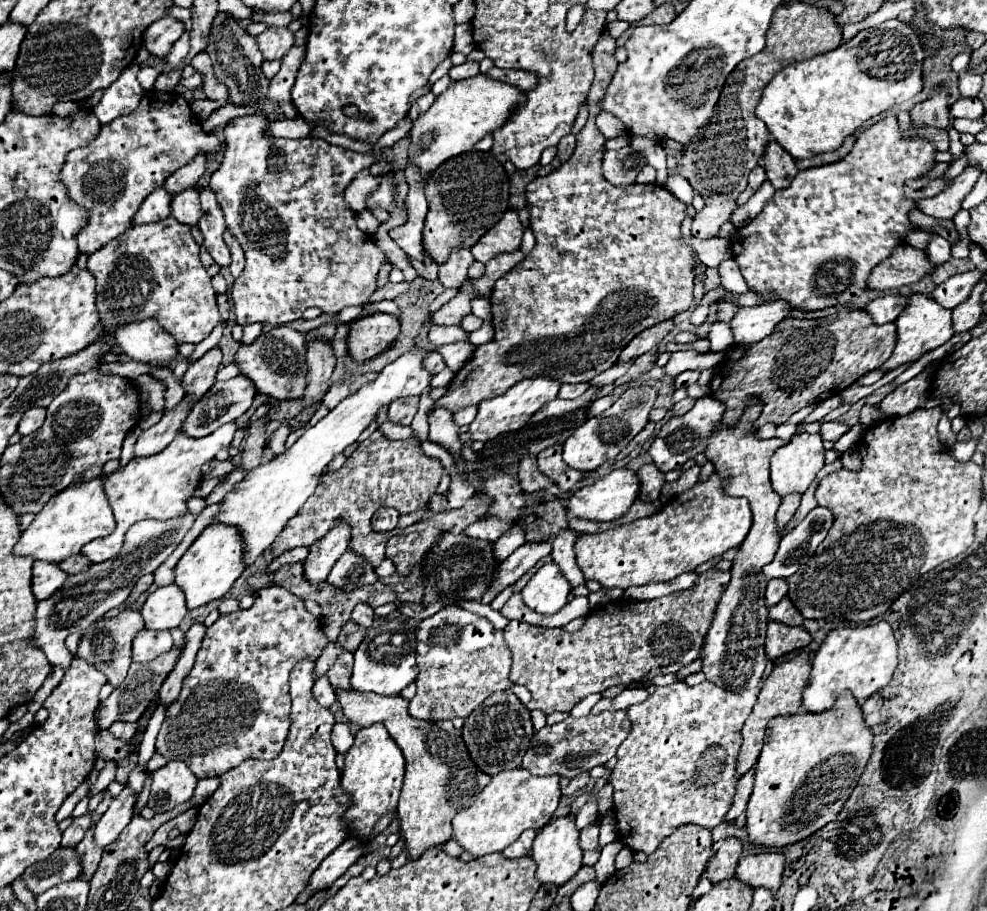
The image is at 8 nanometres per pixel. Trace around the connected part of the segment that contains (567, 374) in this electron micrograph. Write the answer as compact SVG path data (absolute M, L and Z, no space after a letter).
M604 33L598 43L594 45L592 49L592 59L594 59L594 69L596 69L596 77L594 77L594 83L590 87L590 117L588 117L588 123L586 127L576 135L576 149L572 153L572 157L562 163L556 171L552 171L550 175L546 177L536 177L532 183L528 183L526 187L526 205L530 209L530 227L536 235L536 247L532 249L530 255L526 255L526 259L522 263L518 263L510 273L506 273L504 277L500 277L494 285L494 291L490 295L490 301L492 301L492 323L494 323L494 339L490 343L484 343L476 349L474 357L456 373L456 377L452 379L450 383L450 389L448 393L438 399L436 405L442 405L444 409L450 409L452 413L456 413L458 409L462 409L464 405L478 405L482 399L492 399L496 395L502 395L506 393L514 383L522 381L524 377L552 377L552 379L558 379L560 383L588 383L592 377L596 377L598 373L606 371L608 367L612 367L618 359L618 353L620 349L624 349L638 333L642 333L644 329L648 327L654 327L666 319L672 319L674 315L686 311L690 305L692 305L692 285L694 285L694 275L692 275L692 255L694 251L684 243L682 239L682 231L680 231L680 223L684 221L686 217L686 205L676 199L668 189L664 187L658 187L658 183L650 183L650 185L638 185L638 183L632 183L632 185L610 185L604 175L602 175L602 155L604 155L604 145L606 145L606 137L602 137L602 133L598 131L596 127L596 115L602 111L600 107L600 101L602 97L606 95L606 87L610 85L614 73L616 73L616 67L618 67L618 61L614 59L614 49L616 49L616 39L612 39L608 33Z

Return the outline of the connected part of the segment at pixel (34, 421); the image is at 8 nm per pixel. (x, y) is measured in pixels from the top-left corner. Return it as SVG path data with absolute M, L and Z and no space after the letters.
M42 407L28 409L28 411L24 413L20 425L18 425L18 433L20 433L20 435L30 435L30 433L34 433L34 431L44 423L44 419L46 419L46 409L42 409Z

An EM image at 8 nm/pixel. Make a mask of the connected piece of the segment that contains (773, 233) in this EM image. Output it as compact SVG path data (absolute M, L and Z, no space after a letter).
M886 117L884 121L876 123L868 131L864 131L858 137L852 153L848 157L844 157L842 161L832 163L832 165L822 165L822 167L812 167L812 169L800 171L794 177L794 181L790 183L790 187L780 189L780 191L774 193L772 201L766 203L766 207L762 209L762 213L754 221L750 221L748 225L744 225L744 227L740 227L736 231L736 241L732 243L732 251L734 251L734 259L736 259L736 263L738 263L744 279L748 283L748 289L754 291L754 293L758 293L766 303L782 299L782 301L790 303L792 309L802 309L802 311L818 311L818 309L826 309L826 307L834 307L834 305L846 305L846 303L852 303L854 299L858 299L866 291L866 279L868 279L870 271L878 263L882 263L884 259L888 259L890 253L892 253L892 249L910 233L910 227L908 227L910 221L908 221L906 213L916 203L904 197L904 181L926 175L932 169L932 165L934 165L934 153L936 153L936 147L930 141L926 141L926 139L902 139L902 129L898 127L896 117Z

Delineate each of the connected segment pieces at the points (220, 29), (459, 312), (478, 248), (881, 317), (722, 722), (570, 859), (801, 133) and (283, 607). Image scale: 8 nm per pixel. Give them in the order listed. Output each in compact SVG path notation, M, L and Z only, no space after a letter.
M218 13L214 17L212 33L210 33L210 45L208 45L208 55L214 61L214 71L218 81L222 81L228 87L230 101L238 105L256 105L258 101L264 99L268 91L268 79L262 73L262 53L258 51L258 45L252 35L244 33L244 29L238 25L236 19L230 15Z
M466 281L460 293L448 301L440 311L432 315L432 323L436 325L460 325L460 321L470 315L470 301L472 301L472 285Z
M508 211L508 213L504 213L502 221L498 221L498 225L494 229L490 229L490 233L486 233L486 237L482 237L482 241L478 241L478 245L474 245L472 255L476 261L488 263L490 259L494 259L500 253L518 251L520 243L522 243L522 233L524 233L524 227L520 225L518 213Z
M886 295L886 297L878 297L872 303L868 303L866 311L872 315L874 323L884 325L884 323L892 323L898 319L898 315L908 307L908 297L902 295Z
M710 681L694 687L686 683L672 683L658 687L644 703L628 709L632 721L630 737L618 747L618 763L610 785L614 787L614 813L620 831L620 841L632 851L654 853L658 845L674 833L674 829L694 823L700 827L716 827L724 821L736 791L736 757L740 751L740 731L746 717L756 703L756 695L730 693Z
M574 815L552 819L548 825L544 825L538 831L530 857L538 865L536 877L538 877L540 883L554 883L554 885L560 887L576 875L576 871L582 867L582 855L584 855L584 851L580 849L578 837L580 837L580 829L574 823Z
M886 21L876 29L860 31L854 39L842 43L838 49L818 55L782 69L764 89L756 117L762 119L772 137L796 159L810 159L818 153L836 151L844 139L858 131L868 119L900 105L924 89L922 83L924 49L918 35L902 21Z
M264 587L264 589L258 589L254 593L254 605L246 611L236 611L236 613L230 613L230 615L222 615L214 625L208 627L206 635L204 635L204 641L202 641L202 647L196 655L196 663L194 663L194 669L190 671L190 675L186 677L184 685L182 685L182 691L180 691L180 697L178 701L174 701L174 705L170 705L166 709L166 719L162 723L162 729L158 733L158 739L156 739L156 753L164 755L166 759L176 759L176 761L184 761L190 771L198 777L198 779L204 779L204 777L220 777L224 775L226 771L230 771L232 767L240 765L242 761L246 759L274 759L278 757L278 753L282 751L286 739L288 739L288 729L290 729L290 687L288 687L288 681L290 681L290 671L294 669L294 665L302 659L318 659L322 649L328 645L328 639L322 631L322 625L320 621L308 613L304 609L304 601L296 595L292 595L288 589L284 587Z

